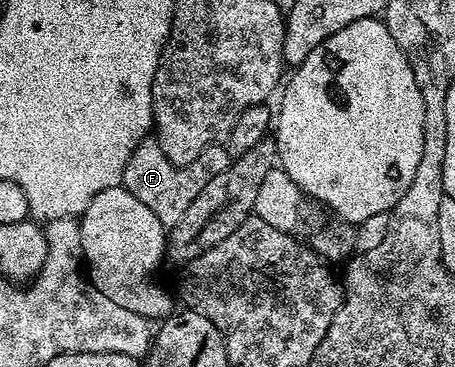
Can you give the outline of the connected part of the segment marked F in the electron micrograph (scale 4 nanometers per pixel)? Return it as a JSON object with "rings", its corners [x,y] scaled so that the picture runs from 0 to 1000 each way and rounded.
{"rings":[[[325,373],[310,381],[292,406],[292,417],[275,450],[266,504],[284,526],[292,526],[292,537],[301,537],[301,548],[327,559],[327,589],[343,610],[374,624],[391,613],[398,591],[407,591],[407,569],[415,569],[415,559],[424,559],[433,526],[442,526],[442,515],[451,515],[451,504],[459,504],[459,493],[468,493],[468,482],[495,471],[510,431],[497,398],[475,395],[451,406],[451,417],[442,417],[442,428],[433,428],[433,439],[404,455],[391,455],[380,450],[380,439],[371,439],[371,428],[363,428],[363,417],[354,417],[354,395],[347,384],[338,373]]]}

